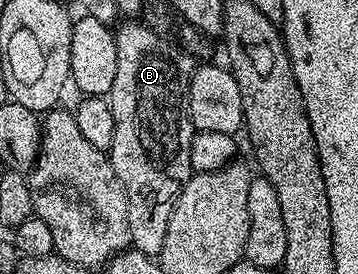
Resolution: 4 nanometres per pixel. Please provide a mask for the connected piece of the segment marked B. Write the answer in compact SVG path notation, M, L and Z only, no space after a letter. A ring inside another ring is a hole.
M127 20L123 27L115 30L115 43L117 44L117 77L113 80L113 88L109 95L109 101L113 108L113 144L109 151L111 167L121 180L123 191L127 197L127 215L129 216L129 236L131 237L131 246L140 250L142 254L157 256L165 244L165 232L169 232L169 216L175 207L175 197L179 195L180 189L186 184L192 176L191 161L189 160L189 148L191 147L191 136L193 127L191 125L191 112L187 104L187 94L191 91L191 77L195 71L197 62L192 55L186 53L178 41L166 38L163 34L158 34L151 26L139 22L143 20Z

